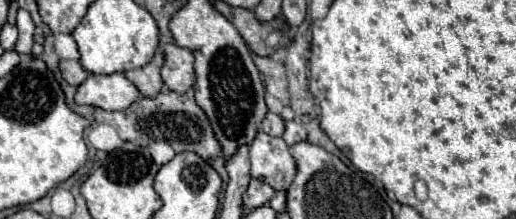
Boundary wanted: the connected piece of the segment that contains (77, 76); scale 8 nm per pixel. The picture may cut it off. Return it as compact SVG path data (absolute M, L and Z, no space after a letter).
M62 60L60 62L60 72L62 72L64 80L72 86L80 86L88 78L88 72L76 60Z

